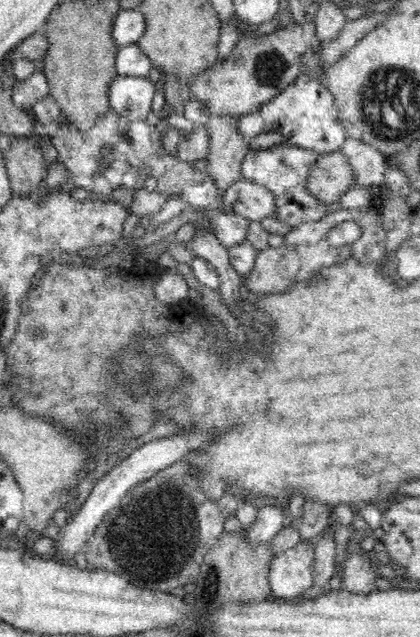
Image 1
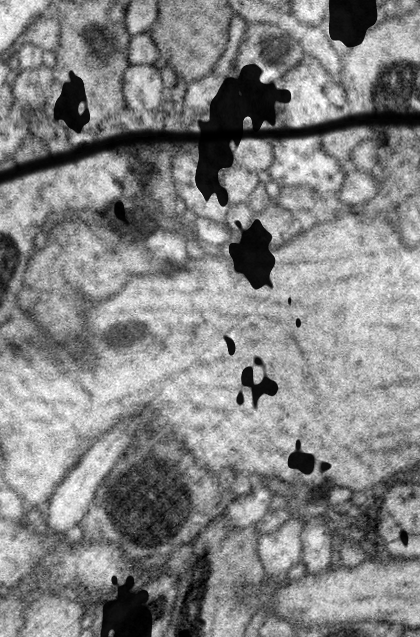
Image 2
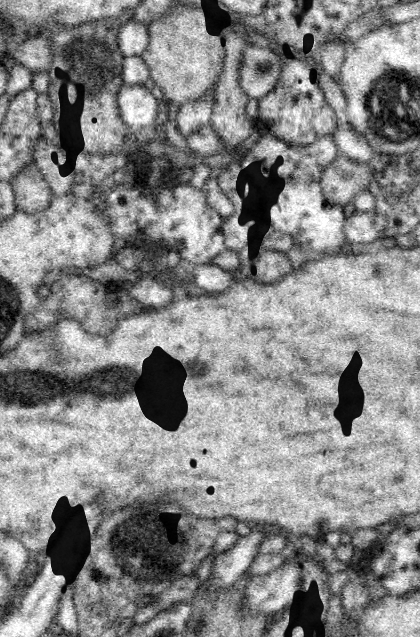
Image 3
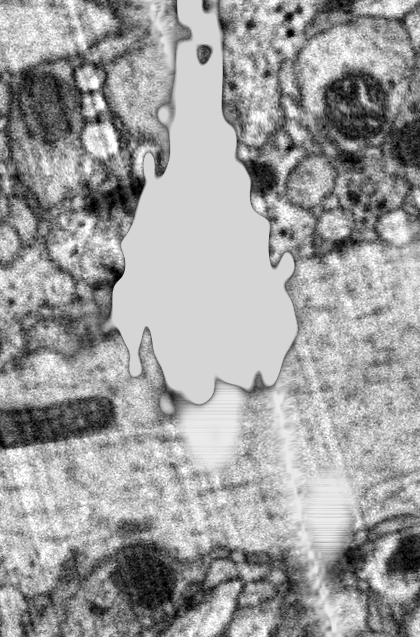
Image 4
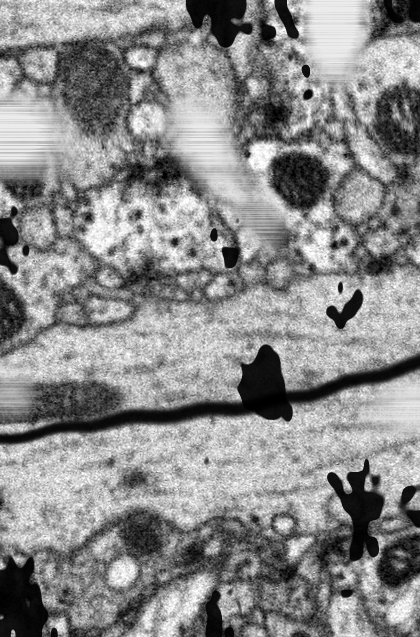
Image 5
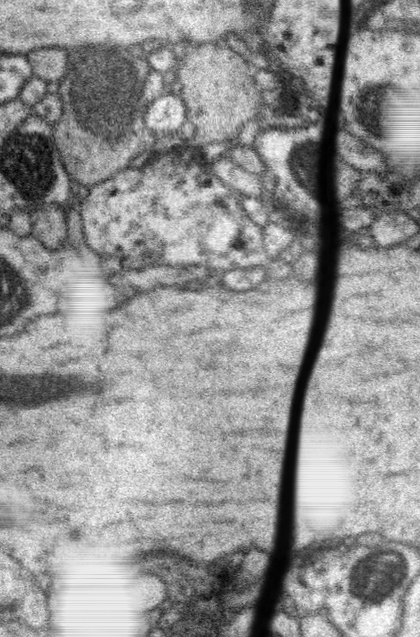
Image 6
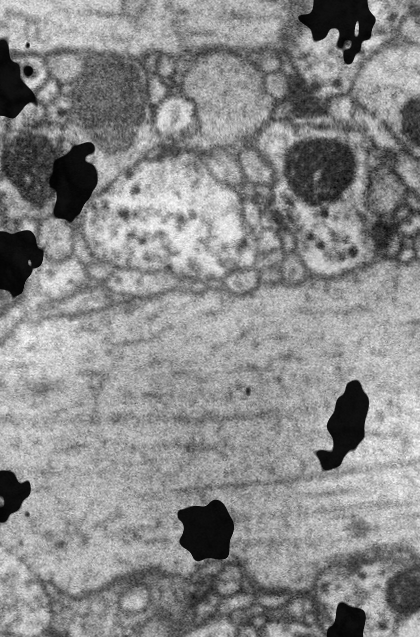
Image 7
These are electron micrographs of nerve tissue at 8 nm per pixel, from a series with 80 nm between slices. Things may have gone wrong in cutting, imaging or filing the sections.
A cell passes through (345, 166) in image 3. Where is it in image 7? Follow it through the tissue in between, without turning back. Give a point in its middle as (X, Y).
(388, 193)

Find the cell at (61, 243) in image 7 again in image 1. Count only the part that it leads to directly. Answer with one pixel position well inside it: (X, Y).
(25, 159)

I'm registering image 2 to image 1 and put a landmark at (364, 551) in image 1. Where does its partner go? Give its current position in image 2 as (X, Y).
(361, 519)

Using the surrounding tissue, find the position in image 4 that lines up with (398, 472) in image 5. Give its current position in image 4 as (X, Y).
(388, 481)

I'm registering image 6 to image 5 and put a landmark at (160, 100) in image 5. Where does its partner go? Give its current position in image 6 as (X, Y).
(174, 94)

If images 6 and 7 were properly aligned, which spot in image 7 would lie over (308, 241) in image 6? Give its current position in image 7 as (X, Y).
(293, 242)

